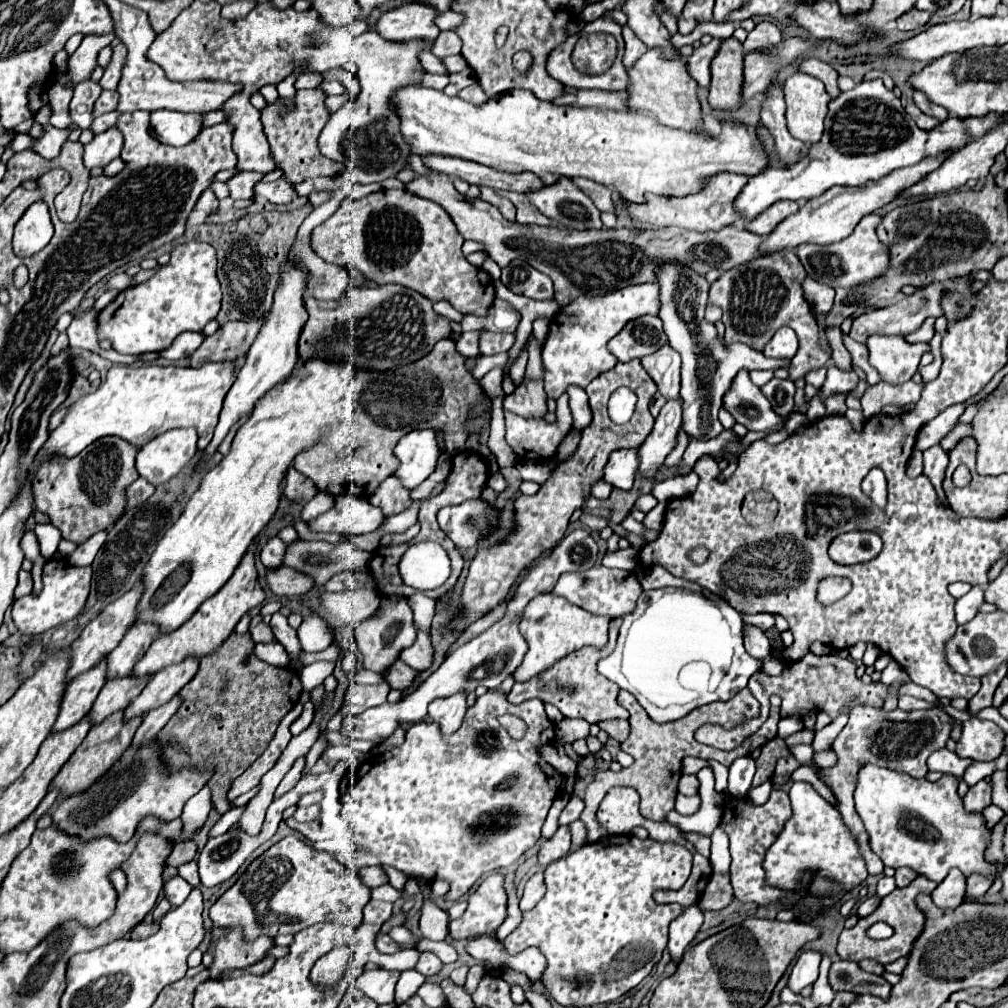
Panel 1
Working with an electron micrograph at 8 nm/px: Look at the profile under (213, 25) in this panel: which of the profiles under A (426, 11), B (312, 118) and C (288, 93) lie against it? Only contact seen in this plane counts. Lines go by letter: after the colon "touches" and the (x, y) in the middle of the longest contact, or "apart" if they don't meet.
A: touches (400, 41)
B: touches (319, 148)
C: touches (286, 76)

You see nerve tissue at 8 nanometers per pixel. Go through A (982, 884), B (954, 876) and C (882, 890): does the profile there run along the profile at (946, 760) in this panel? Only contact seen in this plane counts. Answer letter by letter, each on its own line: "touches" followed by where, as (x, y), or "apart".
A: apart
B: apart
C: apart

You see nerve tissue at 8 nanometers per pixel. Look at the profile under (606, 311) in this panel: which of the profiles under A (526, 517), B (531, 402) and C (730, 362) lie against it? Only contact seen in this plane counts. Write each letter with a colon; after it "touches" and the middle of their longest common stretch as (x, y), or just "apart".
A: touches (600, 374)
B: touches (544, 389)
C: touches (659, 297)

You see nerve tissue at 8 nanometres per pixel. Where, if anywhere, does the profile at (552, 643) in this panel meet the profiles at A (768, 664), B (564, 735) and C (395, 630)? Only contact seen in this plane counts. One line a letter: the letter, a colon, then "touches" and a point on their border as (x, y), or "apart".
A: apart
B: apart
C: apart

